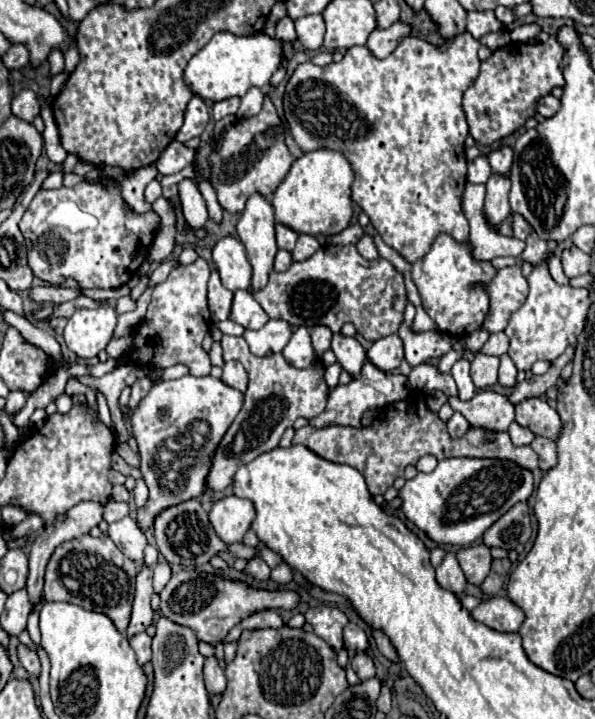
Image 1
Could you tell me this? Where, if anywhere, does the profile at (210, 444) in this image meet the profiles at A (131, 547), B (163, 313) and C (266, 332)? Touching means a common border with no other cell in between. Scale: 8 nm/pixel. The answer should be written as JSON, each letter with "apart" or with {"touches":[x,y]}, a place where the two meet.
{"A":{"touches":[138,526]},"B":{"touches":[199,375]},"C":"apart"}

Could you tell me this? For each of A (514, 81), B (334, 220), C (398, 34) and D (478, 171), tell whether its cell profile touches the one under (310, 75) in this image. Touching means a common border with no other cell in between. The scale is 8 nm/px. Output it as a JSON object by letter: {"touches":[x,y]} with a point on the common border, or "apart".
{"A":{"touches":[463,97]},"B":{"touches":[345,158]},"C":{"touches":[389,53]},"D":{"touches":[466,171]}}

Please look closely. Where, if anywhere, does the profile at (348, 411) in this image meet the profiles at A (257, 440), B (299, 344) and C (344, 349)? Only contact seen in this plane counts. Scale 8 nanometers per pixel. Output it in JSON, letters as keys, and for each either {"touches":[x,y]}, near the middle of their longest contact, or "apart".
{"A":{"touches":[324,408]},"B":"apart","C":{"touches":[361,369]}}

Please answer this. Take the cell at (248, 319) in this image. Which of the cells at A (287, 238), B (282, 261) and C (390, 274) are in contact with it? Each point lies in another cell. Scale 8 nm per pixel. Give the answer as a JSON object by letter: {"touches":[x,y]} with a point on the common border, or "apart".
{"A":"apart","B":"apart","C":{"touches":[259,303]}}

